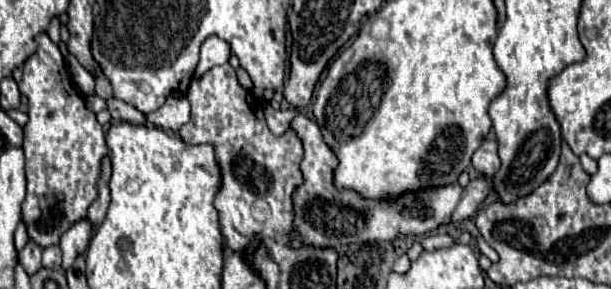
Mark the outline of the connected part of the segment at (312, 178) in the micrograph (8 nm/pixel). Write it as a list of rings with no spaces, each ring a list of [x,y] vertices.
[[[296,115],[290,123],[298,133],[304,145],[304,159],[300,163],[300,171],[304,175],[304,183],[294,193],[294,209],[296,209],[296,227],[298,239],[292,247],[300,247],[304,243],[312,243],[316,247],[340,247],[346,243],[358,241],[390,241],[396,237],[408,235],[424,235],[438,225],[450,221],[462,221],[476,213],[480,203],[494,191],[494,185],[488,177],[480,175],[468,183],[468,187],[460,187],[452,183],[448,187],[424,189],[418,193],[404,195],[396,201],[366,201],[354,191],[338,191],[332,185],[332,171],[338,165],[332,149],[324,143],[318,125],[304,115]]]

